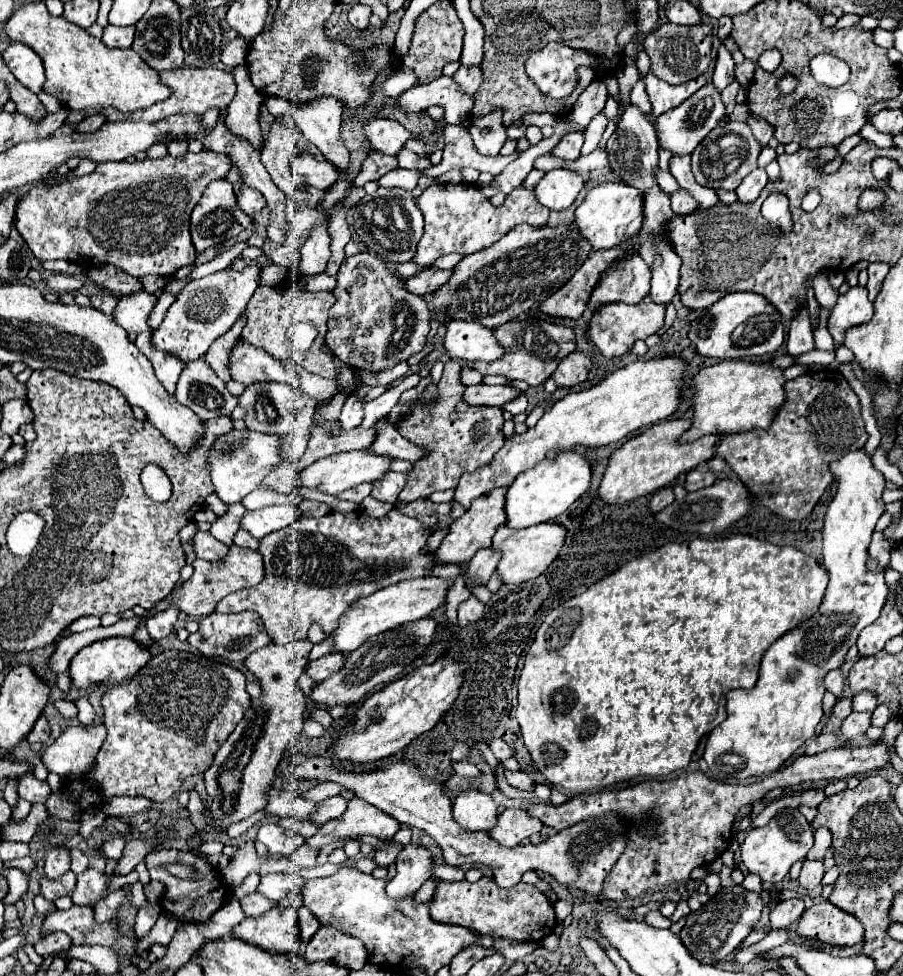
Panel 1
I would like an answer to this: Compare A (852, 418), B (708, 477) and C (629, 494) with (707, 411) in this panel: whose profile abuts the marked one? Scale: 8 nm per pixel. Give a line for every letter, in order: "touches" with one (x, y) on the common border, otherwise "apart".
A: touches (773, 419)
B: apart
C: touches (699, 437)

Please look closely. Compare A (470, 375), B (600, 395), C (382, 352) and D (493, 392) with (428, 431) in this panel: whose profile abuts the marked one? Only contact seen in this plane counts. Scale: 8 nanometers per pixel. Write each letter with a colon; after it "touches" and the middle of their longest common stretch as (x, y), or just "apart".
A: touches (460, 380)
B: touches (481, 465)
C: apart
D: touches (476, 405)

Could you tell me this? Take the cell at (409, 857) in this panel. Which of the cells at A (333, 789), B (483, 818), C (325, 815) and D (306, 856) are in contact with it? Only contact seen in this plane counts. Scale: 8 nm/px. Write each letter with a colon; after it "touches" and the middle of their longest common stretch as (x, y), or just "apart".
A: apart
B: apart
C: apart
D: apart

